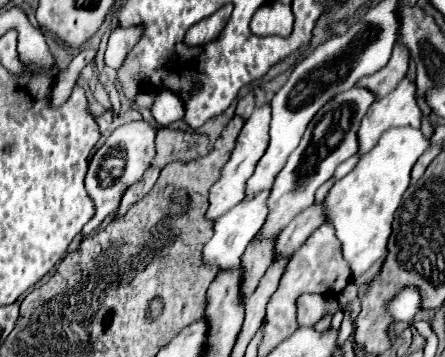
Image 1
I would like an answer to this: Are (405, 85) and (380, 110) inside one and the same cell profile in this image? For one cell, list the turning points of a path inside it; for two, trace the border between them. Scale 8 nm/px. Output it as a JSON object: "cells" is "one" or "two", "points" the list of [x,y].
{"cells":"one","points":[[385,114]]}

